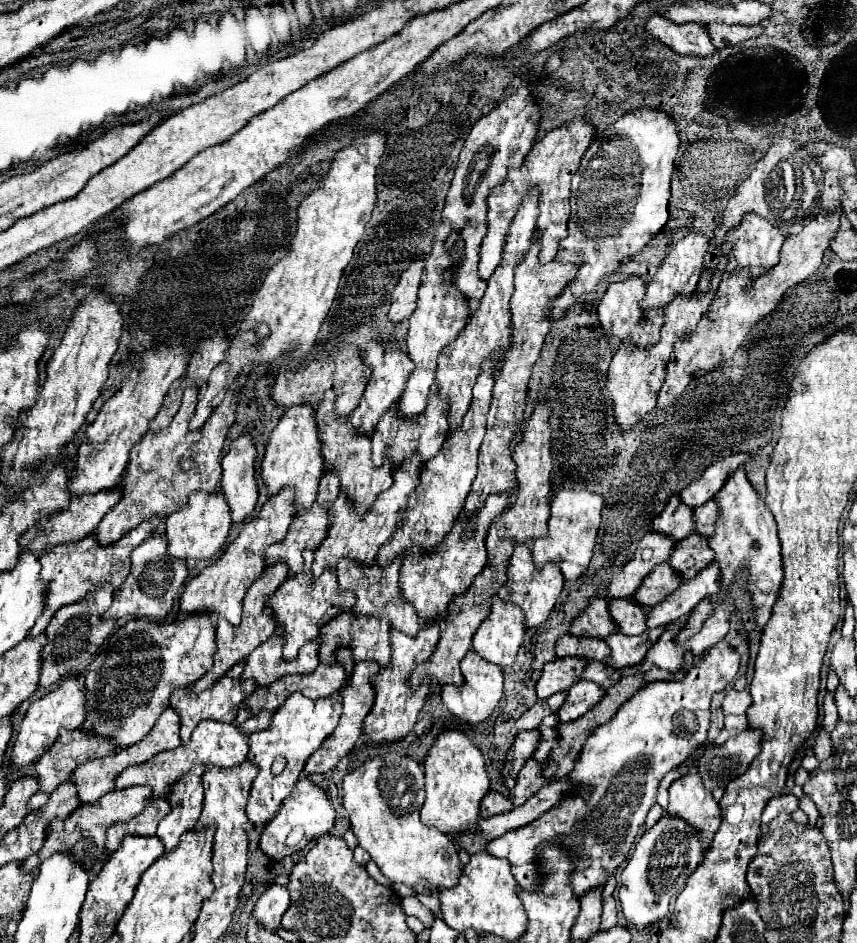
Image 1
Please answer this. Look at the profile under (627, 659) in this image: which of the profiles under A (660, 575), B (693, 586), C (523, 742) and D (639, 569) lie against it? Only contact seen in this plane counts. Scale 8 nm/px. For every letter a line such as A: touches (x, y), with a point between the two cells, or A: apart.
A: apart
B: touches (657, 626)
C: apart
D: apart

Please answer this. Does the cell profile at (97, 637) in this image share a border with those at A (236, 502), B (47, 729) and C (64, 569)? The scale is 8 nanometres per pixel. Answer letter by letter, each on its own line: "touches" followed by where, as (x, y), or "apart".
A: apart
B: touches (64, 679)
C: touches (77, 601)

